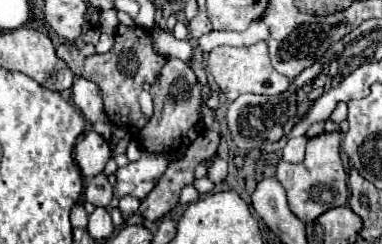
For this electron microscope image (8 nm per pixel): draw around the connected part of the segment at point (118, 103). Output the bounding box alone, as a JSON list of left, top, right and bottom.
[57,25,167,129]

